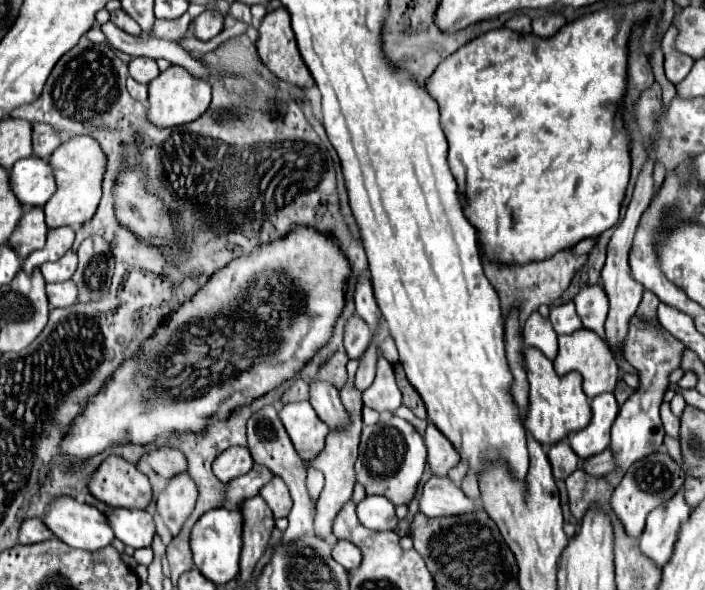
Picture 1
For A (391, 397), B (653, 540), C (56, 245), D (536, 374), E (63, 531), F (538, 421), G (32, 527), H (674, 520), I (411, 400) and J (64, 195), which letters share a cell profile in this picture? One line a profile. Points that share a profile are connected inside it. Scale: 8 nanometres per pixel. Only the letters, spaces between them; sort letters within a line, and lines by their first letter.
A
B H
C
D F
E
G
I
J

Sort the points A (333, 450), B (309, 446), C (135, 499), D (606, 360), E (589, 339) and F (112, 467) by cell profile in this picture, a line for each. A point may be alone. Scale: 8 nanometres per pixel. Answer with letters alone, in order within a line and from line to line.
A
B
C F
D E

